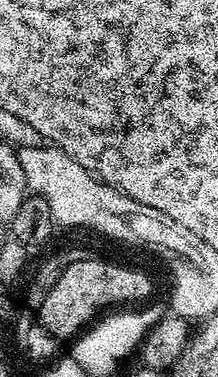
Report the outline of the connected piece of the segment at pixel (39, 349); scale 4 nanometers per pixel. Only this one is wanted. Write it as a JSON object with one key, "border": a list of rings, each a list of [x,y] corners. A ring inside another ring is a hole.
{"border":[[[91,258],[86,261],[76,261],[73,265],[66,267],[66,270],[63,271],[58,282],[55,283],[54,288],[46,295],[46,300],[41,308],[34,312],[35,320],[33,322],[33,328],[30,330],[26,352],[29,352],[36,360],[49,359],[48,361],[51,361],[53,357],[57,355],[55,352],[59,350],[60,344],[66,343],[65,345],[67,345],[77,333],[87,329],[105,310],[115,309],[117,307],[115,304],[122,304],[118,306],[139,305],[141,303],[139,300],[146,299],[151,292],[151,278],[148,277],[146,273],[139,272],[136,268],[123,268],[120,264],[111,264],[108,260],[97,260],[97,258]]]}

